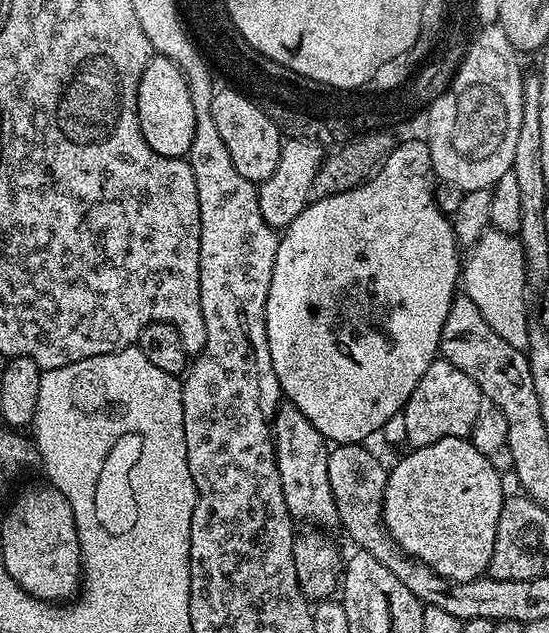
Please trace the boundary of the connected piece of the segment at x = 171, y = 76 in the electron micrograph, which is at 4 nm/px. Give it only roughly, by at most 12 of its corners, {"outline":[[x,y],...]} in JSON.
{"outline":[[155,54],[140,77],[144,141],[173,159],[196,133],[184,73]]}

